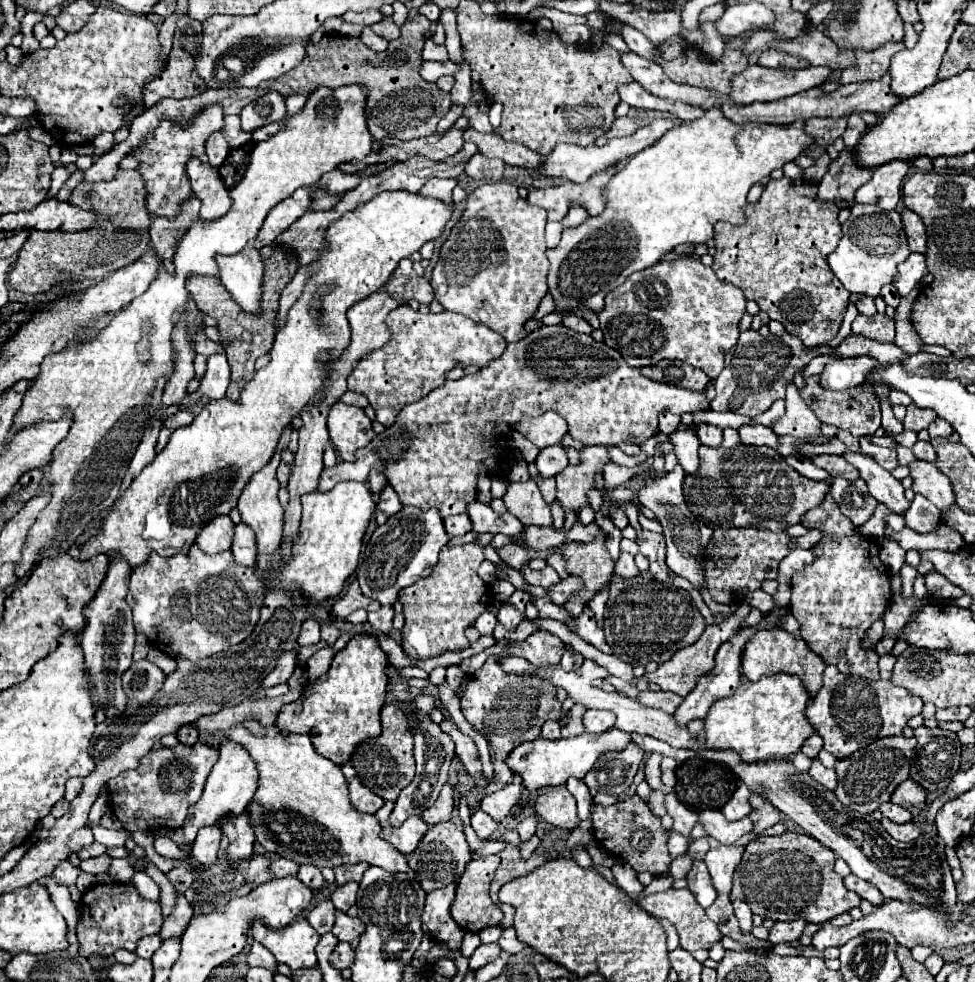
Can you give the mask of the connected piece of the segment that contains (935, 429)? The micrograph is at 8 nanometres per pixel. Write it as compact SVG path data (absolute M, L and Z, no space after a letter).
M936 418L936 420L930 424L928 432L930 432L930 438L936 438L936 436L948 436L948 434L952 434L954 430L952 430L952 426L948 426L948 422L944 422L942 418Z

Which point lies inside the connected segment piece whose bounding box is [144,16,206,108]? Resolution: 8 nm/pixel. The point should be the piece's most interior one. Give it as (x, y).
(179, 80)

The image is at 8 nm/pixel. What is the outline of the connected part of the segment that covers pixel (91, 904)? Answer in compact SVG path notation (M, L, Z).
M94 884L84 892L80 902L80 922L78 922L78 942L80 956L112 956L118 948L136 950L136 942L144 936L158 934L162 926L162 912L158 902L142 898L132 884Z

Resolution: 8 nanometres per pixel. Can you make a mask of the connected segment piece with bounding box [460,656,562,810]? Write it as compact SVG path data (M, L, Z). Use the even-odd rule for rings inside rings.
M490 656L484 666L474 672L468 680L468 690L462 694L462 712L472 726L484 734L490 744L490 758L494 764L494 780L488 780L486 786L474 788L474 792L466 792L466 802L470 810L478 808L480 800L492 792L502 790L512 782L514 772L508 768L508 754L522 742L536 740L540 736L540 726L544 720L560 720L562 704L556 700L556 688L536 676L530 674L508 674L500 668L498 658ZM502 762L502 766L498 766Z

